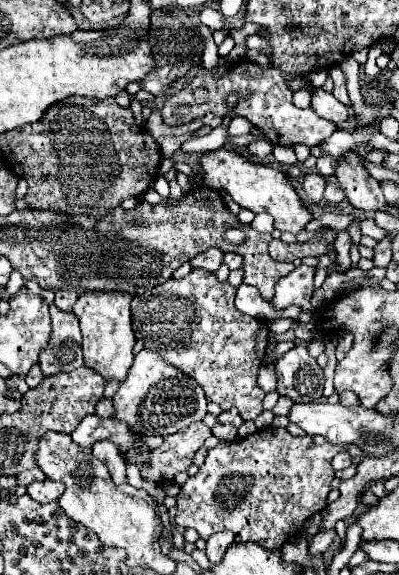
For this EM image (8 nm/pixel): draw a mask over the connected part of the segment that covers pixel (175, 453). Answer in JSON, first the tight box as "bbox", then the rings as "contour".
{"bbox":[141,423,211,483],"contour":[[[195,423],[187,429],[163,437],[161,447],[153,449],[149,455],[149,463],[141,467],[141,477],[153,483],[173,481],[179,471],[189,469],[197,449],[203,447],[209,435],[211,429],[205,423]]]}

